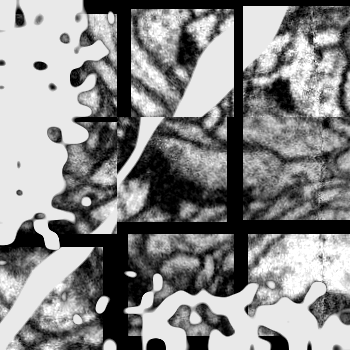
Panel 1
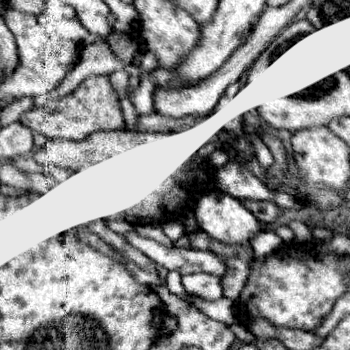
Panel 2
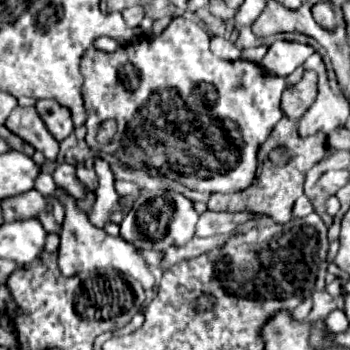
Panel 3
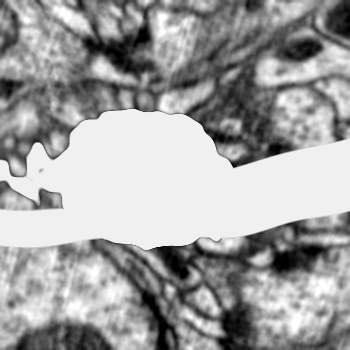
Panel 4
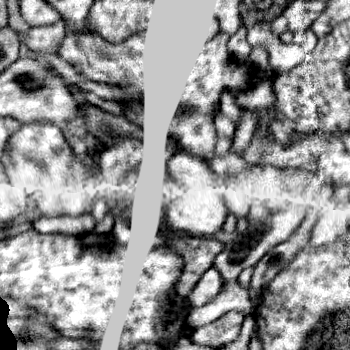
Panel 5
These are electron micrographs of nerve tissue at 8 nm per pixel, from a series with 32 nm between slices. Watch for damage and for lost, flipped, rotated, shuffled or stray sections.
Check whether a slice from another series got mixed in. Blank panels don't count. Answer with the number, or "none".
3

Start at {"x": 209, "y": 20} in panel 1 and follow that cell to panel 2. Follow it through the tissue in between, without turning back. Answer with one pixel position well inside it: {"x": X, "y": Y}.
{"x": 125, "y": 14}

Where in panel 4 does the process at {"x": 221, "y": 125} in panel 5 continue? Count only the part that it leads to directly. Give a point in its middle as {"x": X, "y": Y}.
{"x": 145, "y": 99}

